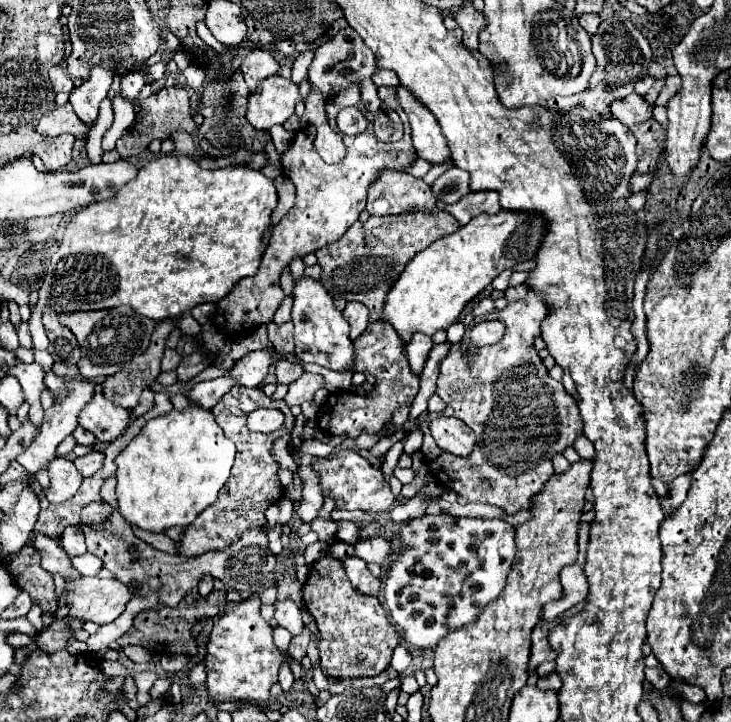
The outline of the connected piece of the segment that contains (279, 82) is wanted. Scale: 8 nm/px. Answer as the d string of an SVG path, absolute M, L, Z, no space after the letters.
M272 75L250 93L246 119L252 127L268 131L274 125L282 125L294 113L294 105L300 99L298 85L292 79Z

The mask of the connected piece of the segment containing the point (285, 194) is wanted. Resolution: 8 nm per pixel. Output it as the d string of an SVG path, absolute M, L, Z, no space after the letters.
M282 175L274 183L276 183L276 189L278 189L278 207L274 211L274 219L272 221L276 225L294 205L294 185L292 185L290 179L286 179Z

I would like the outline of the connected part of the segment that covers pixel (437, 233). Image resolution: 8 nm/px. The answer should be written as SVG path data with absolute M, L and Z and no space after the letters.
M442 209L436 211L412 211L394 217L370 217L366 223L356 221L342 239L316 251L318 265L322 267L320 283L334 299L364 303L372 319L376 319L384 307L388 289L396 283L406 263L438 237L454 233L460 223Z

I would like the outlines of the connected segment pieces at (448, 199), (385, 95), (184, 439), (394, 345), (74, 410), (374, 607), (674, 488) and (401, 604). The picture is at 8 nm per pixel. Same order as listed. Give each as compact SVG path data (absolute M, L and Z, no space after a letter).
M450 167L442 177L436 179L432 185L434 197L442 199L444 203L456 203L466 193L470 193L470 175L460 167Z
M378 87L378 95L380 99L392 107L398 113L398 99L396 99L396 87Z
M190 401L190 405L184 411L172 409L166 415L158 415L150 419L142 431L128 443L128 447L114 459L118 465L118 503L120 503L120 515L140 529L162 533L168 527L188 527L200 511L204 511L208 505L212 505L218 497L218 491L224 487L226 479L230 477L230 469L234 463L236 447L230 439L224 437L220 425L216 423L210 409L196 407L196 403Z
M372 321L364 335L354 341L354 350L354 371L374 375L376 387L366 397L342 391L332 393L328 401L318 409L318 425L328 435L358 437L360 433L378 433L380 429L384 429L384 423L392 419L392 413L398 407L410 405L414 401L420 387L420 379L410 371L408 359L404 355L404 343L388 323Z
M48 373L44 377L44 383L58 395L58 401L48 411L44 411L44 423L38 429L38 435L36 435L34 443L18 459L18 463L26 469L26 473L32 481L36 481L38 471L48 469L48 463L52 459L56 459L56 447L62 443L62 439L66 435L70 435L78 427L78 413L84 407L84 403L92 401L92 393L94 393L94 383L90 383L90 381L66 381L62 377L56 377L54 373Z
M322 557L312 565L304 583L304 605L320 629L320 661L322 671L328 677L376 677L390 665L400 633L388 621L388 615L376 597L362 595L352 587L338 559Z
M690 473L676 477L672 483L668 483L668 487L670 487L670 497L660 499L660 501L662 501L664 511L674 511L686 499L686 491L690 489Z
M424 513L402 523L398 537L402 541L402 549L386 573L384 603L390 613L390 621L402 631L402 641L418 649L434 649L450 631L474 623L480 615L480 609L496 599L506 587L508 571L516 557L516 527L500 519L470 519L454 517L450 513Z

